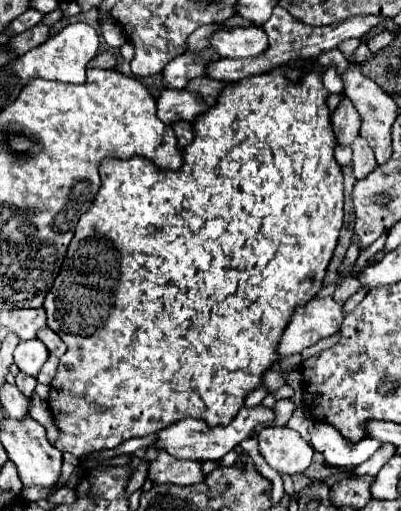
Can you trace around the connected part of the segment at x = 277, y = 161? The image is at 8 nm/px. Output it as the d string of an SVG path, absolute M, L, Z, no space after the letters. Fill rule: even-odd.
M310 61L304 65L308 65L308 71L298 83L284 79L290 65L282 65L266 75L254 75L234 83L234 87L226 87L226 91L222 91L222 99L218 99L218 103L210 107L208 113L198 119L198 123L194 123L194 141L184 149L184 165L176 173L158 171L158 167L142 157L132 157L126 161L102 161L100 191L92 207L80 217L74 239L70 241L64 257L64 267L44 299L48 317L46 325L56 331L68 347L68 351L60 357L48 395L54 425L60 431L54 447L58 447L62 453L82 459L96 451L116 449L128 439L154 435L186 417L202 419L208 423L208 427L226 427L244 407L246 395L262 385L264 373L278 361L280 355L276 347L294 309L316 297L322 289L326 267L332 259L344 219L344 179L342 169L334 159L336 139L330 131L330 111L326 107L328 91L322 87L322 67Z

